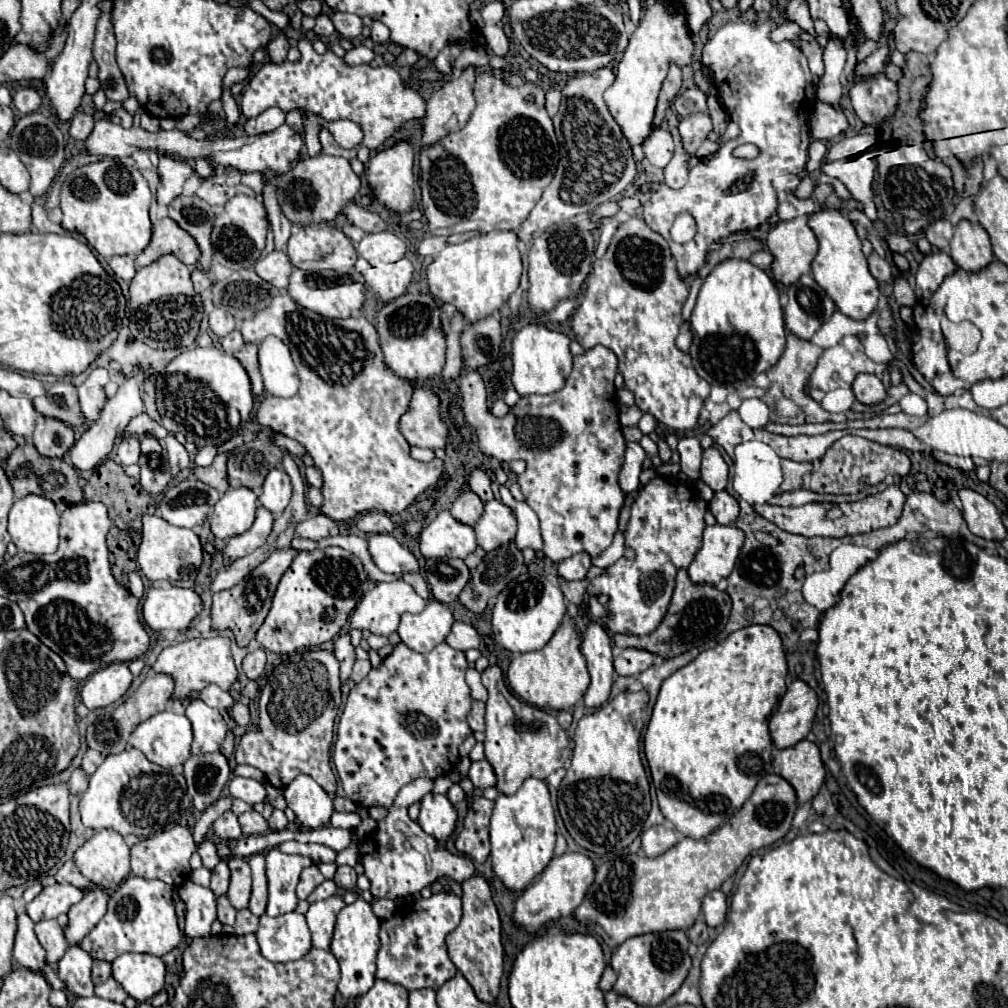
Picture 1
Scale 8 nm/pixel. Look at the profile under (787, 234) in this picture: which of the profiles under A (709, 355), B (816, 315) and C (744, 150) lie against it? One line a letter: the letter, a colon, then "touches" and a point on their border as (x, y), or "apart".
A: touches (773, 279)
B: touches (797, 280)
C: apart

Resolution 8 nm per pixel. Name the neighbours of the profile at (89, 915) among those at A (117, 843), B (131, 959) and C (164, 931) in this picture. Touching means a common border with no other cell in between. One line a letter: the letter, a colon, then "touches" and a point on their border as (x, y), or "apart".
A: touches (101, 888)
B: apart
C: touches (98, 921)

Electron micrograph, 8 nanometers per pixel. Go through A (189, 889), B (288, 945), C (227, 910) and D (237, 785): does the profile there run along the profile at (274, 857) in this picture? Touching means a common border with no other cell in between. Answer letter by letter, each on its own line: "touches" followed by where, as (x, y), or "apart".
A: apart
B: touches (279, 914)
C: apart
D: apart

